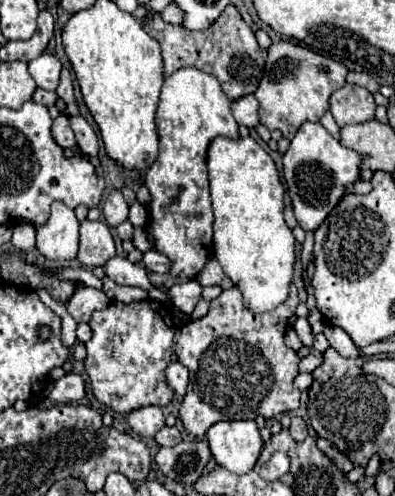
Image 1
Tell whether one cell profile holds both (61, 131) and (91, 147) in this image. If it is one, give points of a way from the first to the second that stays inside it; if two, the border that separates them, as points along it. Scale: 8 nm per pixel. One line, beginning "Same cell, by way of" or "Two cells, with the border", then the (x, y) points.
Two cells, with the border (68, 117), (70, 127), (72, 128), (72, 131), (74, 132), (76, 138), (77, 146)

